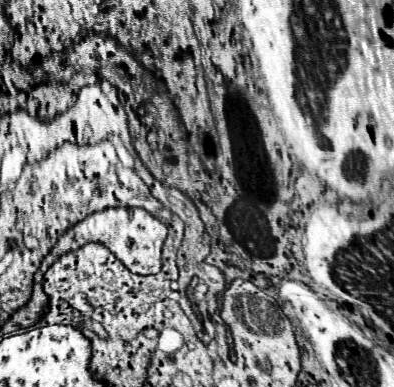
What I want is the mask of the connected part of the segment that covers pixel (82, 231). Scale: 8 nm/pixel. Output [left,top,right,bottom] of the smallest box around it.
[41,207,167,275]

